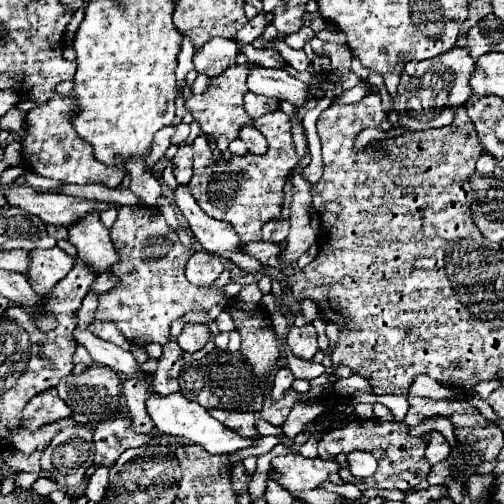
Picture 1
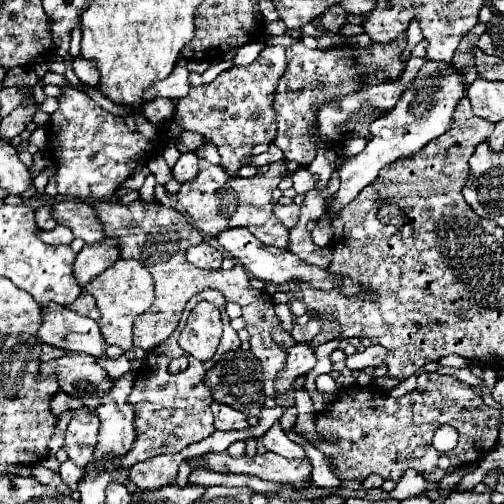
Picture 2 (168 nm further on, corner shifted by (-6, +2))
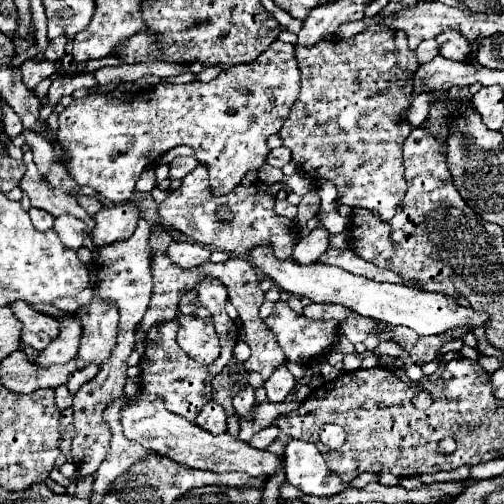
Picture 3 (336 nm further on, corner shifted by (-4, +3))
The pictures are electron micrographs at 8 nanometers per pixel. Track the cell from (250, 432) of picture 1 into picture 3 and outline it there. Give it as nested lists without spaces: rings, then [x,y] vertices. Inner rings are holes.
[[[210,401],[204,405],[204,409],[200,411],[196,423],[204,429],[208,429],[210,433],[224,433],[226,431],[226,411],[222,409],[222,405]]]

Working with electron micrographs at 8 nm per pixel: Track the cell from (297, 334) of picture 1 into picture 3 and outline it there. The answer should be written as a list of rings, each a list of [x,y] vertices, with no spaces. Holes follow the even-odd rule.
[[[284,363],[284,365],[280,365],[280,367],[272,373],[272,377],[264,383],[264,389],[266,389],[266,395],[268,395],[270,401],[280,403],[280,401],[284,401],[286,395],[294,389],[294,385],[296,385],[296,381],[294,381],[292,373],[288,371],[288,367],[286,367],[286,363]]]

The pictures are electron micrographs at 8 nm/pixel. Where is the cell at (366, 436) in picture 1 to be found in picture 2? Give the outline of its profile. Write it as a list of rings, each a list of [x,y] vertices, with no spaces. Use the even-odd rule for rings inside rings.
[[[422,372],[418,376],[418,390],[412,390],[412,392],[404,394],[402,398],[390,398],[378,386],[364,386],[364,388],[362,386],[346,386],[346,388],[340,388],[336,392],[336,400],[332,404],[324,406],[322,412],[314,418],[314,422],[316,422],[316,432],[318,432],[320,438],[326,438],[330,434],[338,434],[338,438],[340,438],[338,444],[326,444],[322,440],[306,440],[308,444],[312,444],[314,448],[318,448],[320,452],[324,452],[330,458],[330,468],[332,468],[332,472],[340,480],[362,480],[368,474],[376,472],[384,480],[398,482],[404,476],[404,472],[408,468],[412,468],[422,478],[436,482],[442,476],[446,476],[448,472],[456,470],[458,466],[480,462],[490,450],[494,450],[494,446],[498,444],[498,432],[500,432],[502,416],[500,416],[500,410],[488,408],[484,404],[482,396],[478,392],[474,392],[472,386],[460,382],[458,378]],[[444,424],[460,430],[460,442],[458,442],[458,446],[454,450],[446,452],[446,454],[438,452],[432,446],[434,432],[441,426],[444,426]],[[440,456],[448,456],[450,458],[450,468],[448,470],[442,470],[438,466]]]

